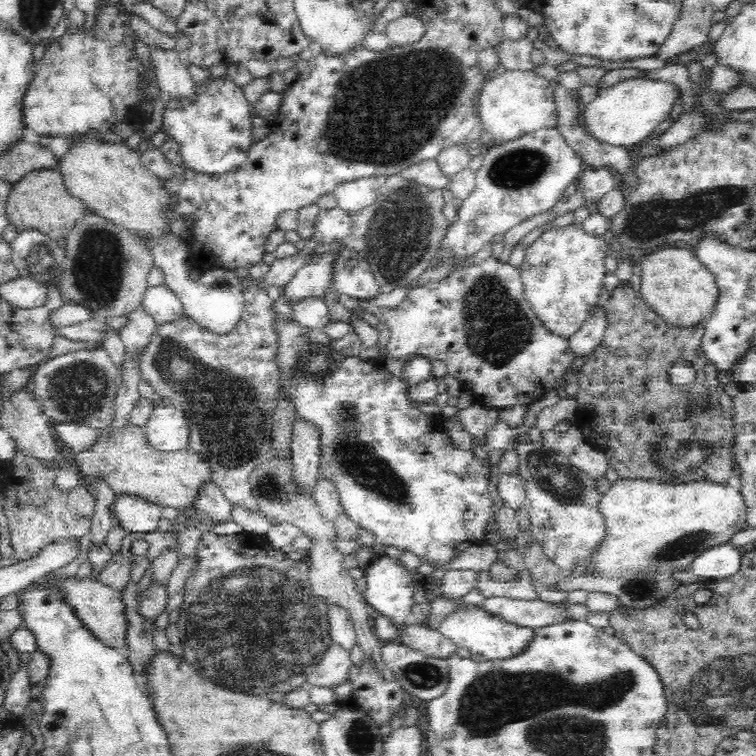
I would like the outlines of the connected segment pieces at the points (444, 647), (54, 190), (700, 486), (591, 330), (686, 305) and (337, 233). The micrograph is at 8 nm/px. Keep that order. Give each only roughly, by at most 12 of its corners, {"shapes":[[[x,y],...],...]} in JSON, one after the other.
{"shapes":[[[404,626],[397,641],[429,658],[447,660],[457,646],[439,630]],[[59,170],[28,174],[5,212],[57,242],[89,211]],[[619,478],[595,574],[651,575],[748,527],[732,481]],[[602,306],[568,339],[575,358],[588,358],[603,340],[608,320]],[[685,248],[639,256],[644,300],[666,323],[714,313],[714,273]],[[342,208],[320,210],[316,241],[342,242],[352,228]]]}

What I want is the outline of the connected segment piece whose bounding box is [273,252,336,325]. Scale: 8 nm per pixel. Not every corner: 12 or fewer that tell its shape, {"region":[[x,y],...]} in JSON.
{"region":[[334,254],[298,270],[273,301],[277,321],[295,324],[294,306],[323,296]]}

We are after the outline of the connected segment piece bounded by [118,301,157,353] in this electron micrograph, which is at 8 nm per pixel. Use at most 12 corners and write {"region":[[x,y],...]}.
{"region":[[140,301],[124,312],[118,331],[126,351],[139,349],[156,330]]}

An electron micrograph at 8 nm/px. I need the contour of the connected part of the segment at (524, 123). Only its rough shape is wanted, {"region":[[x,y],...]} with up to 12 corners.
{"region":[[506,71],[479,96],[494,144],[556,124],[548,80]]}

